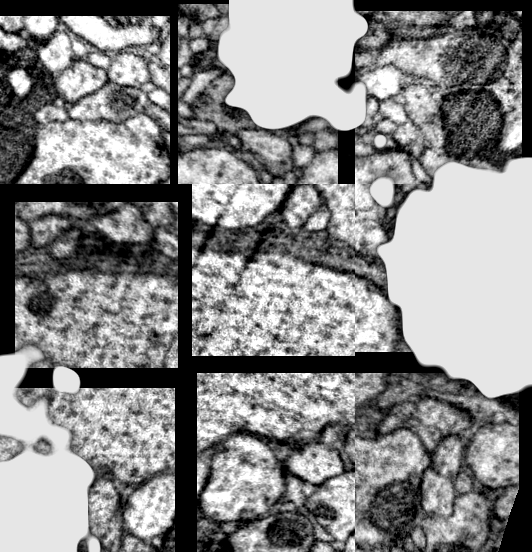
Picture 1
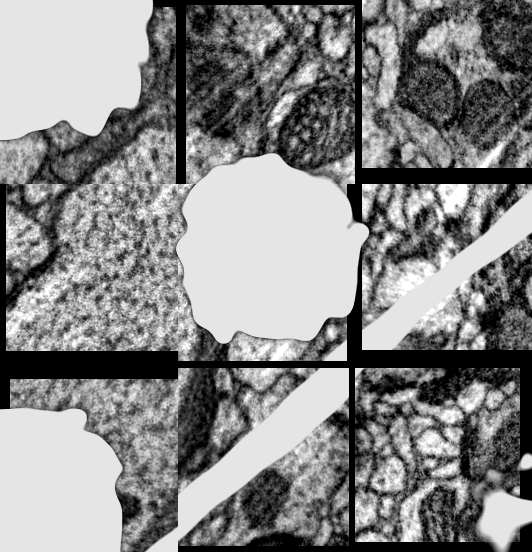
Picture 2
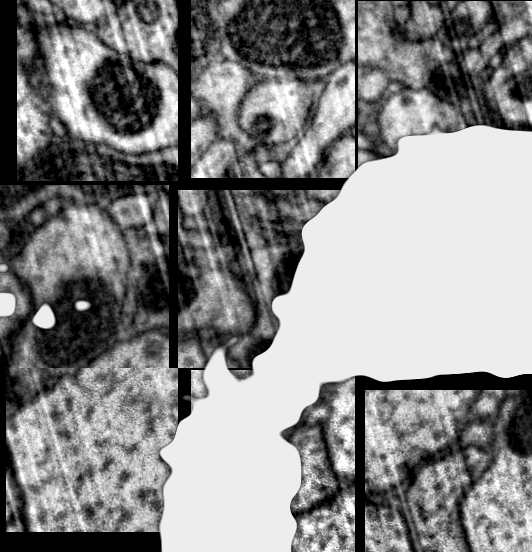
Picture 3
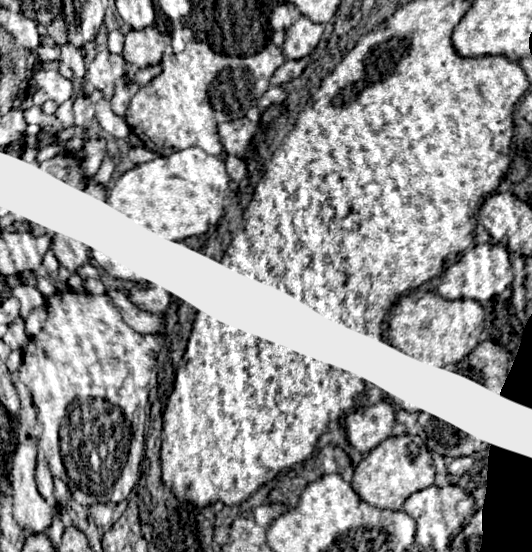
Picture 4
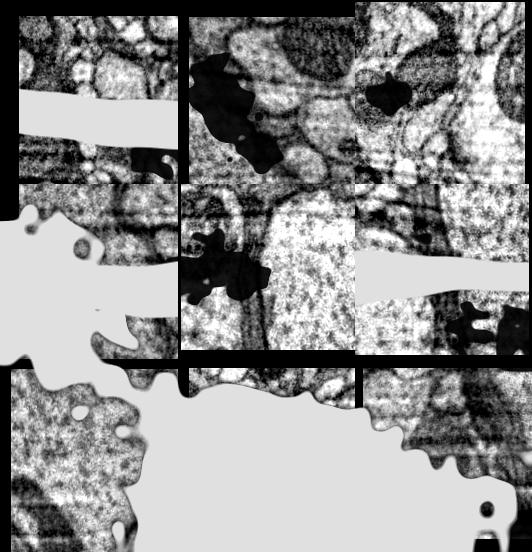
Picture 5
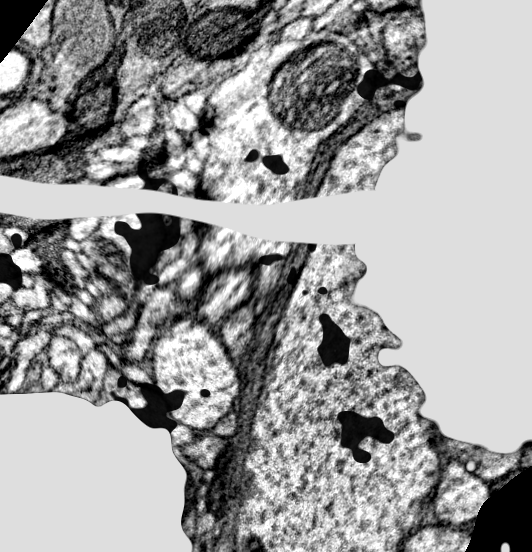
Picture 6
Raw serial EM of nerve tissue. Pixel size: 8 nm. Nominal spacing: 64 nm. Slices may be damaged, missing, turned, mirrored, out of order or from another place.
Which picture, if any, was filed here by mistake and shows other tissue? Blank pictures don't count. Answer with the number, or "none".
3

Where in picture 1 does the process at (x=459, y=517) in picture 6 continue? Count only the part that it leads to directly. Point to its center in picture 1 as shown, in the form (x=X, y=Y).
(x=151, y=509)

